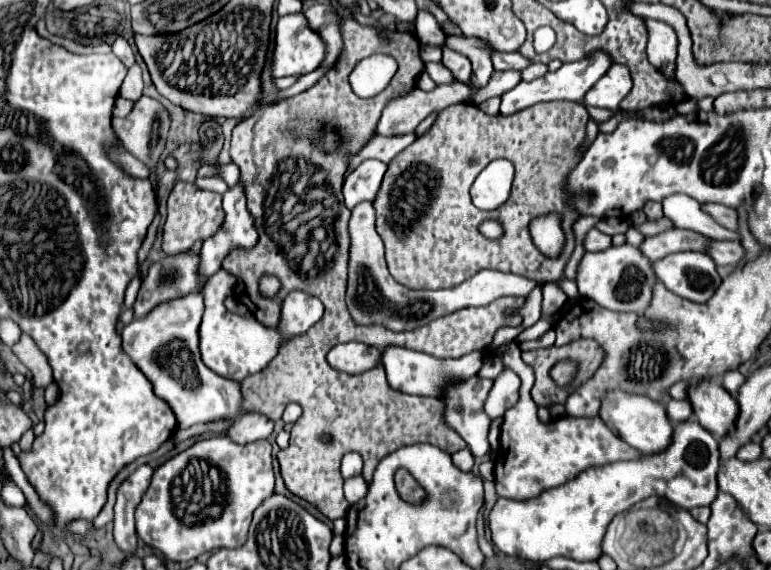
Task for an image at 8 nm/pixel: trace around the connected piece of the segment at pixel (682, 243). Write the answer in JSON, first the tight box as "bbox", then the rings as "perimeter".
{"bbox":[640,228,712,262],"perimeter":[[[672,228],[670,232],[662,232],[658,236],[646,238],[644,244],[640,246],[640,250],[654,262],[654,260],[660,260],[672,252],[684,252],[684,250],[696,250],[696,252],[706,254],[710,244],[712,244],[712,238],[708,238],[700,232]]]}

